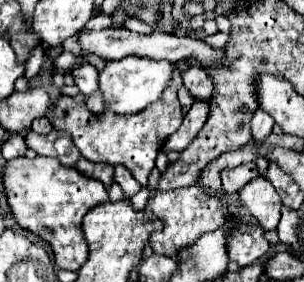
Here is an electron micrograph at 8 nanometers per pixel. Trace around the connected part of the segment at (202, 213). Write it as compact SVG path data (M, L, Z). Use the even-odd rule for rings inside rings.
M196 185L182 187L182 189L174 189L174 191L156 191L148 199L146 211L152 213L152 215L156 215L164 223L162 233L152 233L150 247L154 249L154 253L166 255L166 257L174 257L178 253L178 249L190 247L202 233L216 231L226 221L224 207L222 207L220 199L214 197L214 195L204 193Z

